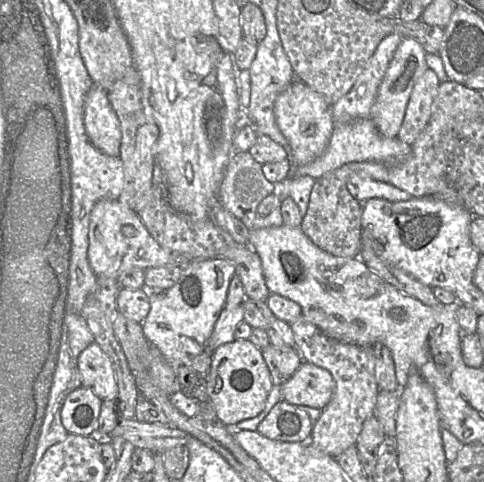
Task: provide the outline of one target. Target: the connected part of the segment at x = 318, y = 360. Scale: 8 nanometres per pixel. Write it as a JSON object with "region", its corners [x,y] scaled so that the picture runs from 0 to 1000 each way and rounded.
{"region":[[[626,651],[597,672],[607,695],[610,724],[624,751],[636,751],[676,768],[692,790],[692,811],[682,834],[665,849],[661,867],[647,880],[643,923],[671,942],[694,950],[723,925],[733,925],[752,873],[773,861],[783,805],[775,786],[775,745],[767,718],[740,718],[678,699]]]}

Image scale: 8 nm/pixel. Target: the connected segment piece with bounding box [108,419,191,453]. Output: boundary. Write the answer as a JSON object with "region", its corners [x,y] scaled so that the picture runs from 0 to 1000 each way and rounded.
{"region":[[[281,869],[248,871],[223,907],[244,905],[279,929],[298,929],[314,940],[339,940],[351,929],[384,923],[395,907],[353,882],[293,878]]]}

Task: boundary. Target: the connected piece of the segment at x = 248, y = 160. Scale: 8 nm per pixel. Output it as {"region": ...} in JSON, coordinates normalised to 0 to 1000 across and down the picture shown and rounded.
{"region":[[[514,313],[483,315],[471,336],[465,365],[455,384],[450,415],[461,429],[496,456],[514,479],[535,473],[579,471],[587,463],[579,438],[581,417],[576,413],[572,413],[570,429],[554,448],[539,450],[531,442],[533,425],[548,409],[564,400],[566,390],[568,382],[548,369],[539,340],[523,330]]]}

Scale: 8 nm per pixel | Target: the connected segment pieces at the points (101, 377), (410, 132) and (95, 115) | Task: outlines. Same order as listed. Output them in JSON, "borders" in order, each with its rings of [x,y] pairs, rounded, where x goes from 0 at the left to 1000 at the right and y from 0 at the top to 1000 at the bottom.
{"borders":[[[[198,710],[184,716],[167,732],[161,747],[161,761],[171,803],[186,807],[211,832],[240,832],[244,797],[231,751]]],[[[886,141],[862,166],[820,282],[826,293],[849,303],[876,272],[890,243],[890,224],[905,195],[907,174],[903,156]]],[[[192,172],[174,222],[174,259],[188,297],[223,324],[248,324],[252,274],[221,187]]]]}

